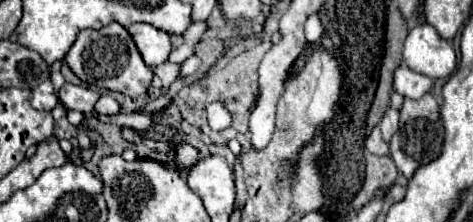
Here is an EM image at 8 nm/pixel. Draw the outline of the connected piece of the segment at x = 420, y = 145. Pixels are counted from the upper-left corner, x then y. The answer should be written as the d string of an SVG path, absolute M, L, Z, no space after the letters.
M425 93L421 99L405 99L401 107L401 125L399 131L391 137L391 157L399 169L401 175L407 179L413 175L413 169L417 165L425 165L425 161L433 161L437 157L437 149L441 149L441 117L439 117L439 105L431 93Z

